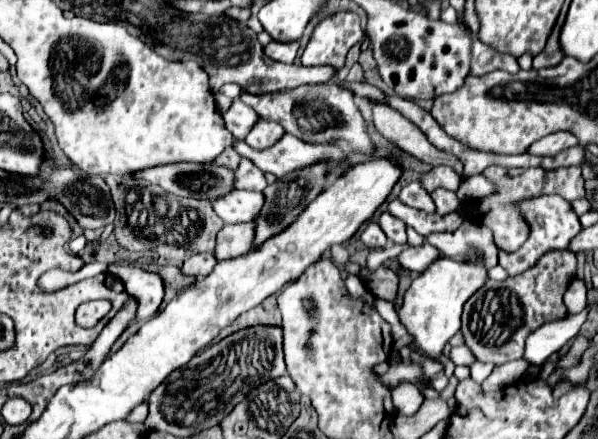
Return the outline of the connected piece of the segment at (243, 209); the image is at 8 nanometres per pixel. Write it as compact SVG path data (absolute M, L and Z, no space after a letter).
M235 190L227 196L217 198L213 202L213 208L223 222L241 224L241 222L255 222L257 214L261 214L263 204L265 204L263 192Z

